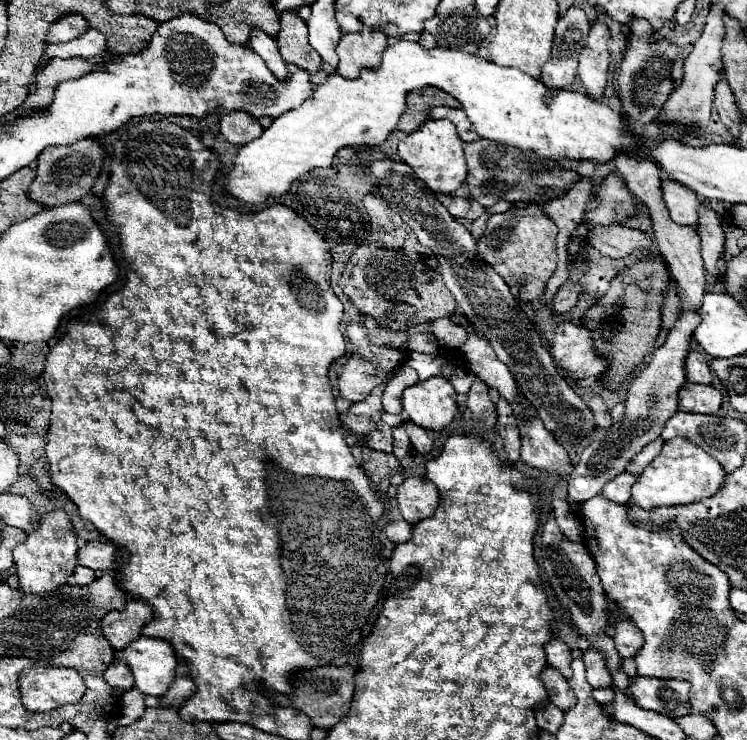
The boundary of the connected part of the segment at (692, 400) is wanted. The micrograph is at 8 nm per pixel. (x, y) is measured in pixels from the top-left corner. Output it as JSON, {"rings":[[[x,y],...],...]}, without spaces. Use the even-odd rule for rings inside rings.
{"rings":[[[686,382],[678,392],[678,408],[682,412],[714,414],[720,408],[722,392],[712,384]]]}

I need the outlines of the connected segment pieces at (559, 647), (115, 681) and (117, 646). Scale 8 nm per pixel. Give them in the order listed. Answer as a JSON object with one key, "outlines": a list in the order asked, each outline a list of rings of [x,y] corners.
{"outlines":[[[[552,638],[546,646],[546,658],[548,658],[548,664],[554,666],[564,678],[570,678],[572,676],[572,668],[570,668],[570,662],[572,662],[572,654],[570,654],[570,648],[566,642],[562,640],[556,640]]],[[[116,660],[108,666],[106,670],[106,682],[120,688],[120,690],[128,690],[128,688],[134,688],[134,682],[132,682],[132,672],[128,668],[128,664],[124,660]]],[[[130,600],[124,610],[112,610],[104,616],[102,630],[114,650],[124,650],[142,636],[142,628],[154,618],[152,608],[142,600]]]]}

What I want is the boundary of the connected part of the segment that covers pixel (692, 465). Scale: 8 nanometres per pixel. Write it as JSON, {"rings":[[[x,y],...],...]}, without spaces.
{"rings":[[[680,436],[664,442],[662,452],[638,476],[636,484],[632,486],[632,500],[644,510],[654,510],[660,506],[692,504],[716,494],[724,484],[724,478],[726,472],[718,460],[714,460],[698,444]]]}

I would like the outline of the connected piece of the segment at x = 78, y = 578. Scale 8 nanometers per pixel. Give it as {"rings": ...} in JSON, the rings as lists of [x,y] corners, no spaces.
{"rings":[[[78,566],[78,568],[74,570],[74,582],[76,582],[76,584],[88,584],[88,582],[92,582],[96,576],[98,576],[98,574],[96,574],[92,568],[86,568],[86,566]]]}

